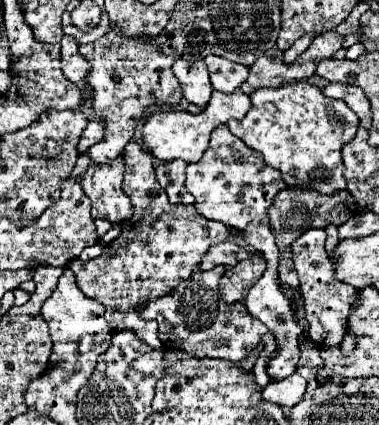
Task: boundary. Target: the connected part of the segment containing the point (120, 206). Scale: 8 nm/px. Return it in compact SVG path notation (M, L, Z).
M119 156L117 160L111 160L111 162L107 162L107 164L91 164L91 166L87 168L87 172L81 174L79 184L81 184L83 192L85 192L85 196L87 196L87 198L91 200L91 204L93 204L91 214L93 214L95 220L101 218L101 220L109 220L111 224L115 224L115 222L123 222L123 220L131 218L133 206L131 206L129 196L127 196L127 194L123 192L123 188L121 188L123 172L125 172L125 162L123 162L123 158Z

